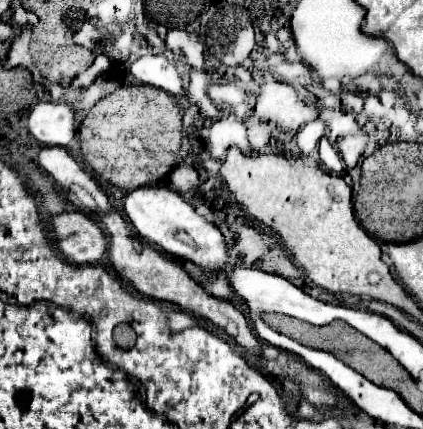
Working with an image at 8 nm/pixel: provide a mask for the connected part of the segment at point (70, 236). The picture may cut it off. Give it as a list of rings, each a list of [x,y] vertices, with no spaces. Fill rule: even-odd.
[[[80,211],[62,213],[52,219],[60,251],[78,265],[98,263],[108,249],[108,239],[100,225]]]

